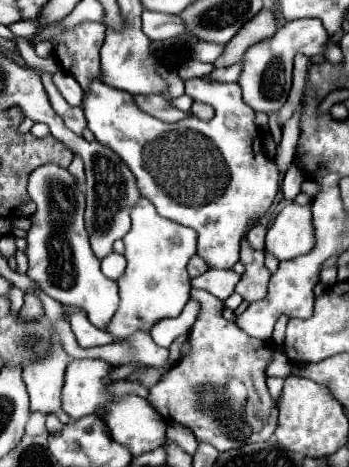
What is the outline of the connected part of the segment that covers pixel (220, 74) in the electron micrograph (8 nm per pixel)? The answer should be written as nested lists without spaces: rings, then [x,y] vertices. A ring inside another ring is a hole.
[[[231,65],[231,67],[213,69],[213,71],[207,75],[207,79],[221,81],[221,83],[231,83],[231,81],[237,81],[237,79],[239,79],[239,73],[241,73],[241,67],[239,67],[239,65]]]

